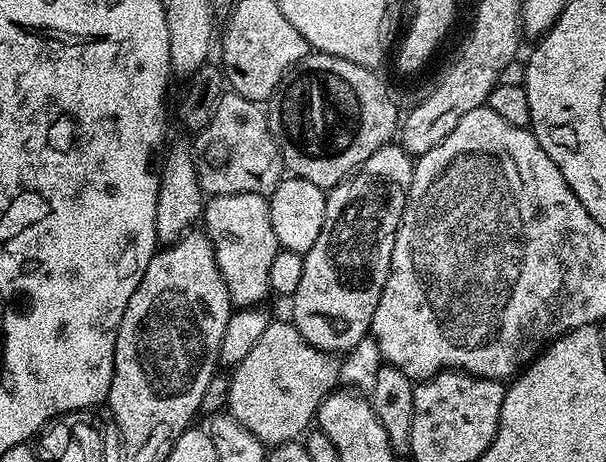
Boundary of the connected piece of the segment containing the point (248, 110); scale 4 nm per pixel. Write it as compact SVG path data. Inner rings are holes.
M225 91L219 97L209 124L195 133L194 159L198 182L209 197L222 194L270 194L279 186L286 169L268 129L265 109L255 100Z

